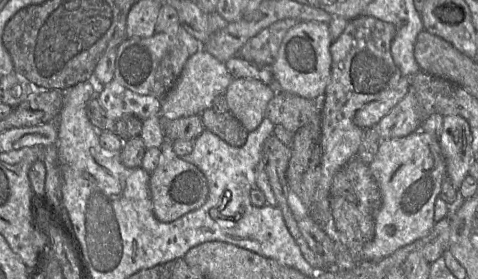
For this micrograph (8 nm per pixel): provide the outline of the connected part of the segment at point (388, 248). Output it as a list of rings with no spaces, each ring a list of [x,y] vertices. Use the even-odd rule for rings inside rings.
[[[421,129],[405,137],[382,141],[374,160],[369,164],[369,169],[379,186],[382,204],[374,216],[374,238],[364,245],[363,258],[366,261],[377,262],[429,234],[435,223],[435,200],[440,193],[442,181],[447,177],[447,169],[439,140]]]

